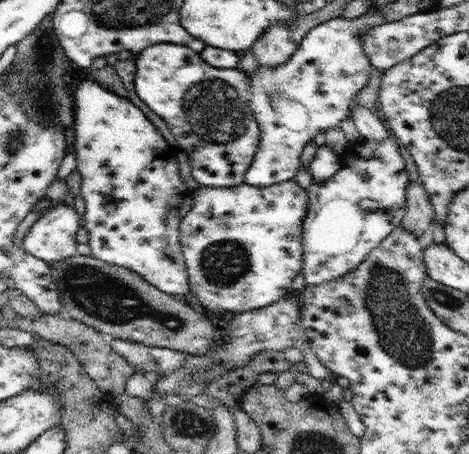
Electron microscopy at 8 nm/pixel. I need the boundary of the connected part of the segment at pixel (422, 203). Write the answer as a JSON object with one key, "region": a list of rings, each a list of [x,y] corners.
{"region":[[[409,182],[406,188],[407,212],[402,218],[402,224],[409,232],[419,238],[425,229],[434,222],[434,206],[429,193],[419,182]]]}

